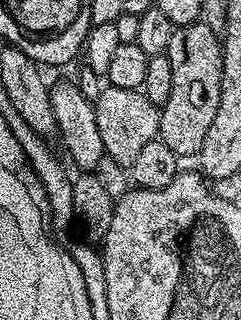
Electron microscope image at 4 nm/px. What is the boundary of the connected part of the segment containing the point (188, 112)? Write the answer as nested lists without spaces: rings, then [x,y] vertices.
[[[203,20],[178,26],[173,39],[169,39],[166,54],[173,65],[173,88],[169,90],[169,99],[161,107],[158,140],[163,141],[165,147],[169,147],[169,151],[173,151],[180,159],[195,159],[199,156],[205,135],[209,135],[209,126],[217,116],[217,107],[222,99],[223,46],[220,34],[207,27]]]

